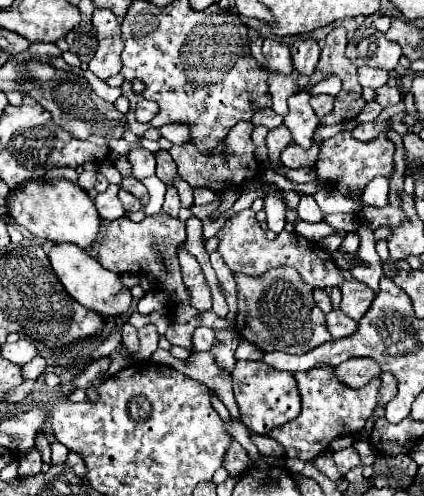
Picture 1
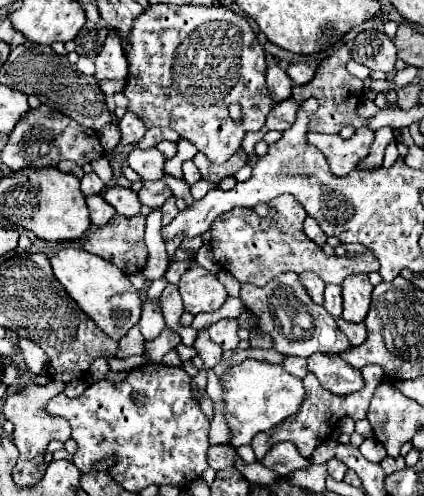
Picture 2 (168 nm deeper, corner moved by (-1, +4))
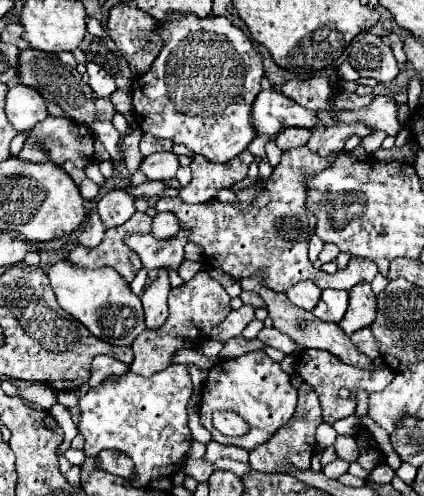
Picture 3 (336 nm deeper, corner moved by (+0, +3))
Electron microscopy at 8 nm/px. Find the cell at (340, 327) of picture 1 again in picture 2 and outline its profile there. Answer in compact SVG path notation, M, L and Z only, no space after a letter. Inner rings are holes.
M338 318L336 322L344 330L344 334L348 334L348 340L352 342L352 346L360 346L366 340L366 326L364 324L348 324L342 318Z

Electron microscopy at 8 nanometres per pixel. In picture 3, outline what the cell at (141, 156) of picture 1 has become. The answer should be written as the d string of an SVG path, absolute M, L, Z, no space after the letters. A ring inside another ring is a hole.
M171 151L153 153L141 161L139 169L147 175L147 179L173 179L179 169L179 161Z

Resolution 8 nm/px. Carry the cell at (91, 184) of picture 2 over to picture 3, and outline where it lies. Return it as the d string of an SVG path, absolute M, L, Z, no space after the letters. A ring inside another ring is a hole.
M85 179L85 181L79 185L79 191L81 191L83 199L95 199L97 193L99 193L99 185L93 183L91 179Z

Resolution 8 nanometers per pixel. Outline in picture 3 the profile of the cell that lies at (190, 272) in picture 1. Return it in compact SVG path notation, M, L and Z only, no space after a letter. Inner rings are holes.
M199 271L191 281L185 281L181 287L171 289L169 293L169 317L165 325L157 331L145 329L139 339L131 345L135 359L131 363L131 371L141 377L151 377L157 371L163 371L169 367L171 355L181 349L197 349L201 341L209 339L211 327L221 323L231 313L231 297L221 287L221 283L213 277L209 277L205 271Z

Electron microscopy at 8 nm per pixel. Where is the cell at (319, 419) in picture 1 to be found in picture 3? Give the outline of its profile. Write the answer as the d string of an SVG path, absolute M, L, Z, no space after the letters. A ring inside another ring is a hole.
M301 383L295 415L269 439L269 443L261 443L261 447L255 447L249 451L251 469L265 471L265 473L281 473L287 463L293 463L297 469L309 469L311 455L315 453L313 451L315 449L315 431L321 423L323 423L323 417L321 417L319 397L315 395L315 391L309 383Z

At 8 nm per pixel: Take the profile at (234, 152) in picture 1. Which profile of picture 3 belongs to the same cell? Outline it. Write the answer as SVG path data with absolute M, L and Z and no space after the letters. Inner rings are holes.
M195 155L193 163L191 163L191 171L193 171L193 179L191 183L179 191L179 197L185 203L205 203L207 199L215 197L221 189L229 189L231 177L235 175L235 179L243 179L247 173L249 163L253 161L251 157L237 157L239 161L233 163L211 163L207 161L203 155Z

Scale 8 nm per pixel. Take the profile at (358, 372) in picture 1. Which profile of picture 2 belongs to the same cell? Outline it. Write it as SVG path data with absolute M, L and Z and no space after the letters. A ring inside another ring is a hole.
M312 354L308 358L308 372L312 372L324 390L336 396L348 396L364 386L360 370L354 370L338 354Z

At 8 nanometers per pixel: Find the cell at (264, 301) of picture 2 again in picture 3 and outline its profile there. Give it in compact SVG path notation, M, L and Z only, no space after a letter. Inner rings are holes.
M247 277L247 279L241 279L239 281L243 289L247 291L253 291L257 293L265 305L267 305L267 311L269 311L269 317L273 319L273 327L285 335L289 335L295 343L297 343L297 349L293 351L293 355L297 357L301 351L305 349L323 349L323 351L329 351L333 353L335 357L339 357L343 363L347 365L353 365L353 367L359 367L359 369L369 369L371 367L371 359L367 355L363 355L361 351L357 351L357 347L351 343L349 335L337 325L337 323L327 323L327 321L319 321L315 319L315 315L311 311L303 311L301 307L295 307L285 293L275 293L267 287L263 287L255 277Z

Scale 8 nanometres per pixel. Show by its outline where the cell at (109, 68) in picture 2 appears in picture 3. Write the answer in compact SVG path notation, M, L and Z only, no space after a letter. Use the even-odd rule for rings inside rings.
M87 62L86 68L89 73L89 85L97 97L109 97L117 89L115 77L111 73L107 73L101 65Z

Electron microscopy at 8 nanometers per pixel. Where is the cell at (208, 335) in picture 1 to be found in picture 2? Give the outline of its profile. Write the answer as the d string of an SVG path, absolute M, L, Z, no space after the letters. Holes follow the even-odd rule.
M220 320L208 328L212 342L216 342L224 350L234 350L240 342L238 338L238 320Z

